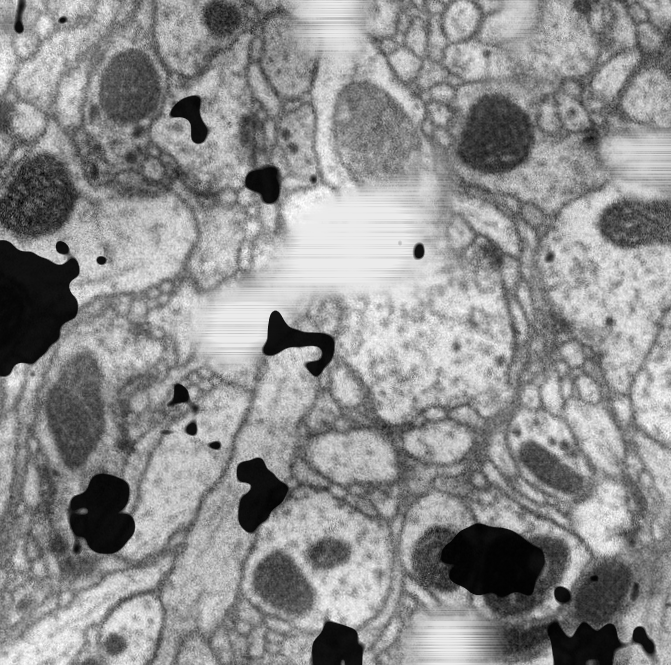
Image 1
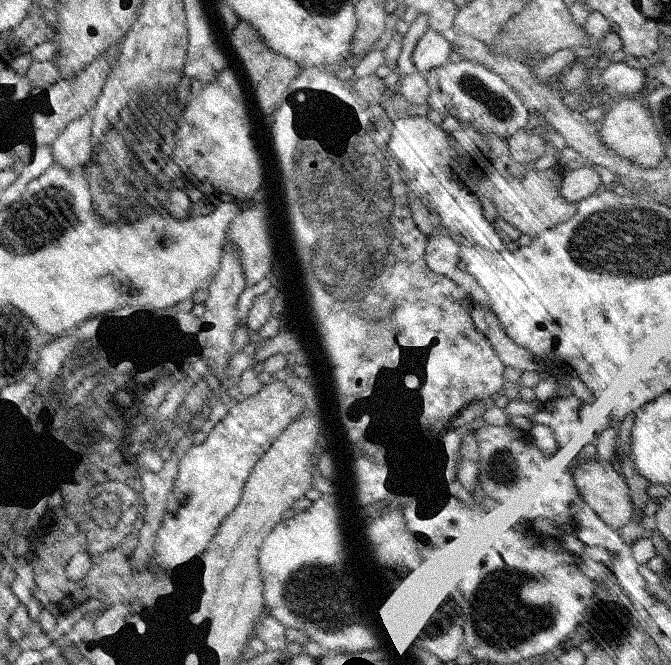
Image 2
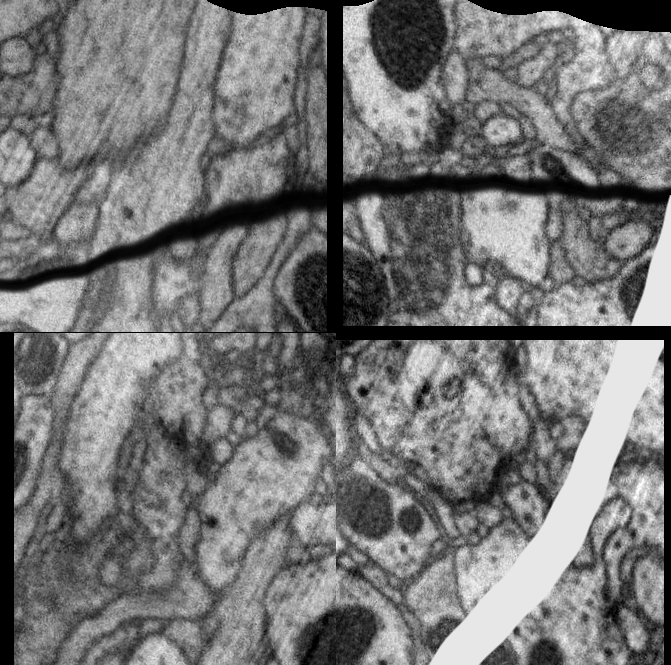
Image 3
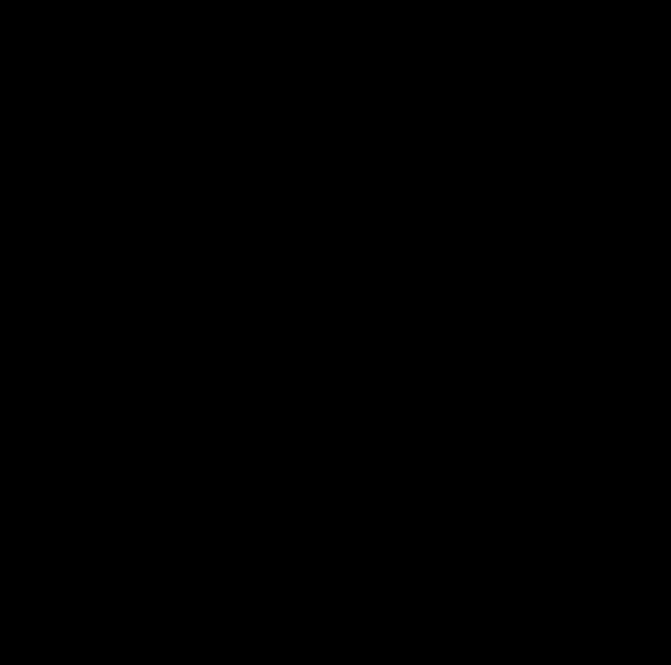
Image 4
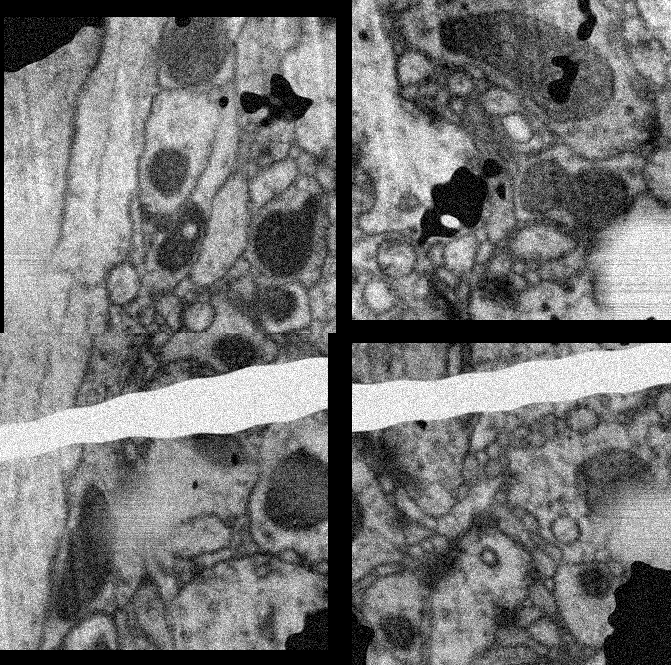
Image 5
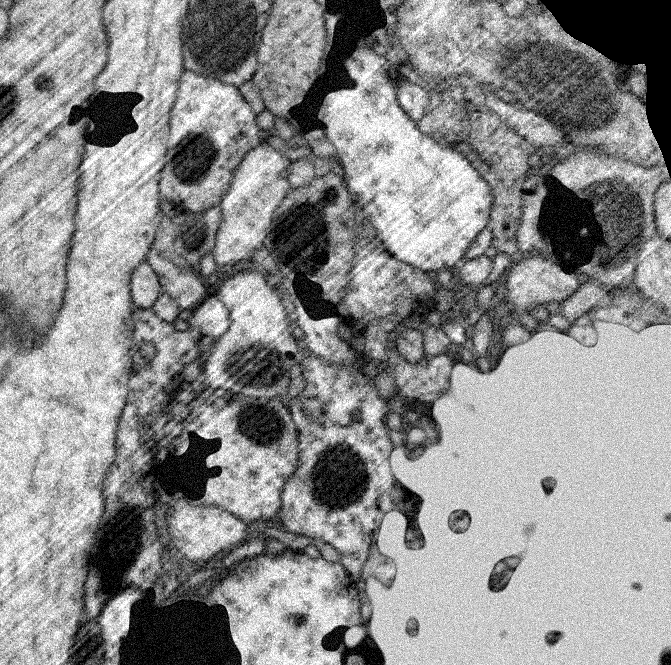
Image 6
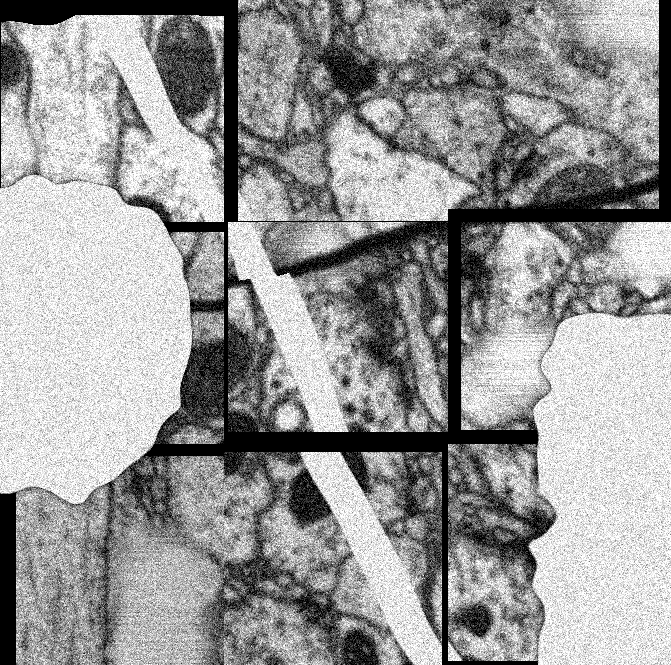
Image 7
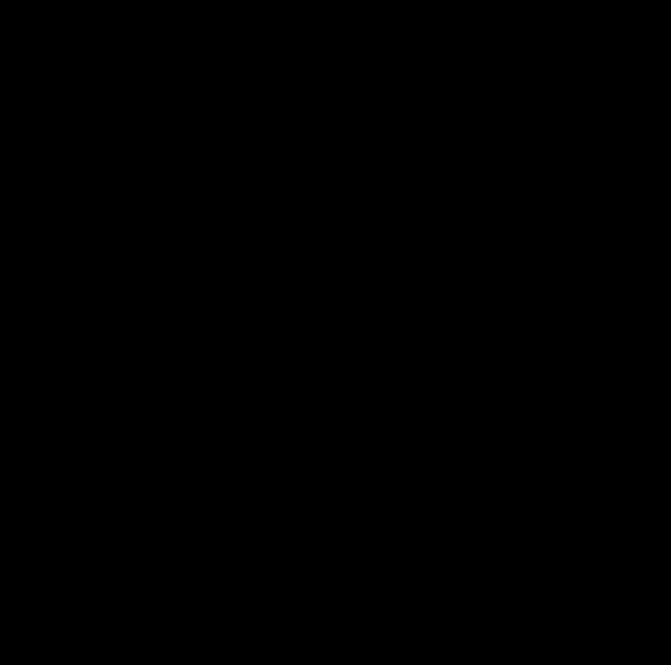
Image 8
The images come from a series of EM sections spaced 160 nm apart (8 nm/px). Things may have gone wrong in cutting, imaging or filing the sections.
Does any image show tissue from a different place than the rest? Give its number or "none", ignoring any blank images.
none

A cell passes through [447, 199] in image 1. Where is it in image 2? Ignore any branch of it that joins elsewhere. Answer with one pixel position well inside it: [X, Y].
[605, 297]

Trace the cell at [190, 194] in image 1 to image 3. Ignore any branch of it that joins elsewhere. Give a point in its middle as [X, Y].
[253, 257]

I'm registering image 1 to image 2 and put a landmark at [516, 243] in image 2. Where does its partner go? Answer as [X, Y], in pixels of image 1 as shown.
[538, 218]

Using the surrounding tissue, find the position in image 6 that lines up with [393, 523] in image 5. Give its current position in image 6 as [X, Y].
[398, 492]

